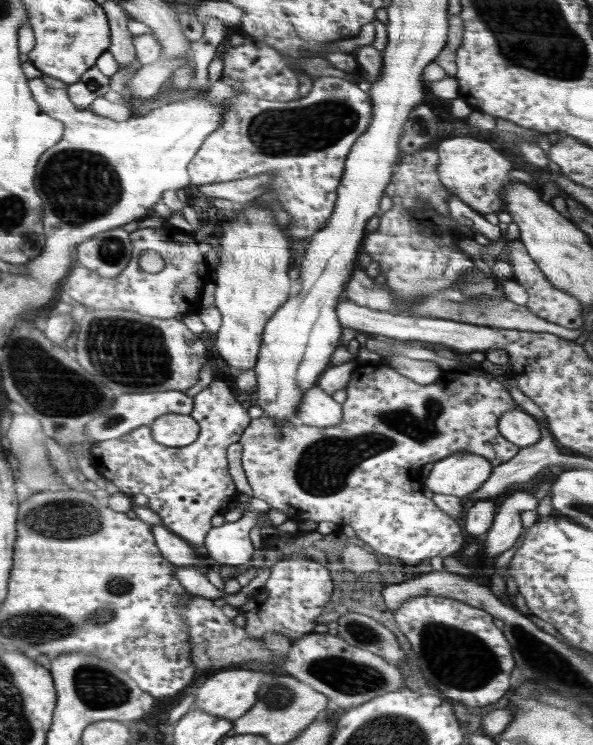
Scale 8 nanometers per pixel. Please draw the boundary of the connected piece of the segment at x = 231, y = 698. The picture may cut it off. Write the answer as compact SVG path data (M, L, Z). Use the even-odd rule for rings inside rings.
M245 669L214 671L202 686L194 688L196 697L193 707L198 707L209 715L234 721L244 716L256 704L258 689L268 677L264 672Z

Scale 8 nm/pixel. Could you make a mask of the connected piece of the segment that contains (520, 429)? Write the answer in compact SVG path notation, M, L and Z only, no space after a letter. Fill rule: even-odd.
M518 408L502 414L498 421L498 430L506 440L520 448L532 446L541 439L536 418L531 413Z

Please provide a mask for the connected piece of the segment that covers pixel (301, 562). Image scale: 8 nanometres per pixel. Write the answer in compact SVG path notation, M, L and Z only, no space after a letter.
M305 551L284 555L270 569L271 575L265 587L247 600L248 603L237 608L239 614L246 618L244 628L247 635L263 642L266 633L280 633L291 641L312 633L317 624L316 617L322 614L333 594L334 584L328 569Z

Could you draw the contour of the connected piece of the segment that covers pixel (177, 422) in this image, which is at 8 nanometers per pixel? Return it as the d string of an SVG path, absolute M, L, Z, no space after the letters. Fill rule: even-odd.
M166 413L149 424L152 438L167 447L184 447L198 438L198 423L190 416Z

